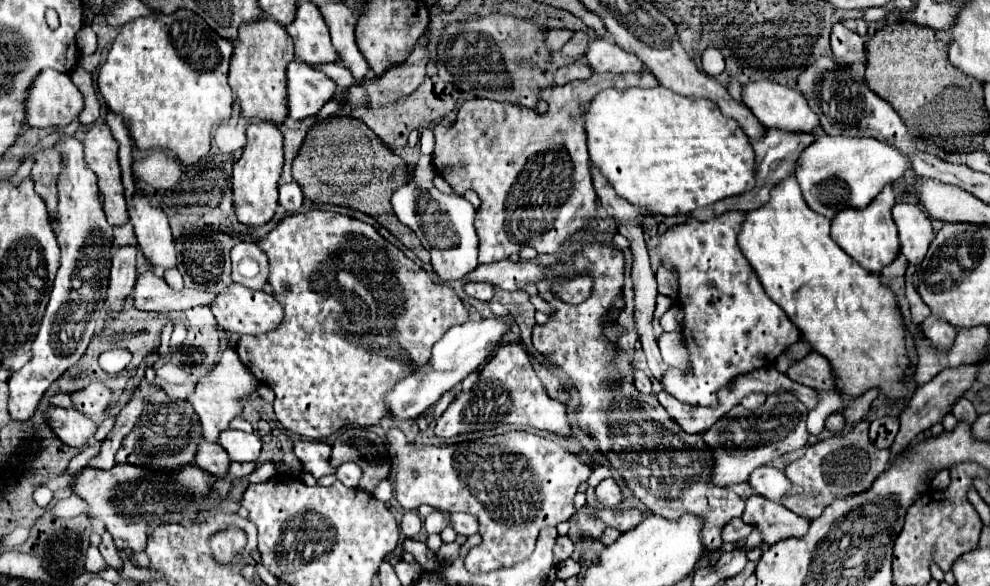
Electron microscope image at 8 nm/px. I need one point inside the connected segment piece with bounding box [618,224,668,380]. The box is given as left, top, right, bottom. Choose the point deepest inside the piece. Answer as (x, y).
(645, 293)

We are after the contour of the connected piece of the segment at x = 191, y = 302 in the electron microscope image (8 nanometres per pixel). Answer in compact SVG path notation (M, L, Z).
M146 270L144 274L136 276L136 284L132 290L134 306L138 310L146 312L158 312L158 314L172 314L178 310L186 310L200 304L210 304L218 292L208 290L172 290L164 278L158 278L152 270Z

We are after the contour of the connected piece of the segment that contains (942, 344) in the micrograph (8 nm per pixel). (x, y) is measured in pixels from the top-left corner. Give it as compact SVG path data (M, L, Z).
M930 314L922 322L920 328L922 328L924 338L930 340L930 344L940 352L948 352L958 336L958 328L952 326L950 322L946 322L944 318L940 318L938 314Z

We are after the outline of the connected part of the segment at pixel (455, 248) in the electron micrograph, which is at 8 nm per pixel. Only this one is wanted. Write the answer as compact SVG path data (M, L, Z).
M420 156L410 178L392 194L394 214L402 224L412 228L422 246L432 254L432 268L442 280L456 280L472 272L478 262L478 236L474 228L476 208L460 194L444 194L434 186L436 168L432 156Z

